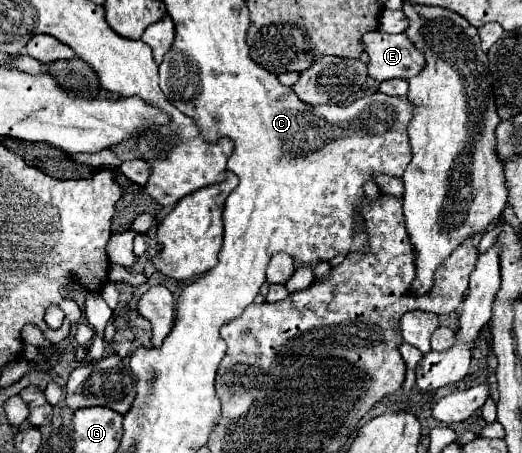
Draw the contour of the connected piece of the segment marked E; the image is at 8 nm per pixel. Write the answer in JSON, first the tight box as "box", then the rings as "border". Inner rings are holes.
{"box":[362,31,424,81],"border":[[[370,31],[362,35],[362,45],[370,57],[368,75],[376,81],[394,77],[410,79],[424,67],[422,55],[404,33],[384,35],[380,31]]]}

